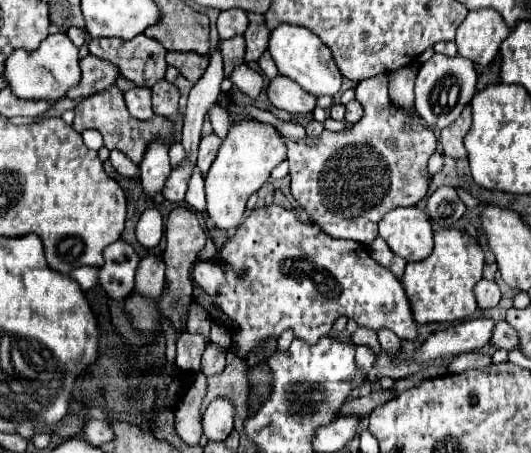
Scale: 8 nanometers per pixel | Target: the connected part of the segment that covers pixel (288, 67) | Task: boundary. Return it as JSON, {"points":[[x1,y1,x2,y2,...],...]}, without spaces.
{"points":[[279,25,277,29,271,31,269,39,269,53,273,61,277,63,277,69,281,75,293,79,299,83,305,91,321,97,321,95,337,95,341,91,341,73,337,65,333,63,331,51,325,47,325,43,311,33,305,27,295,27,295,25]]}

